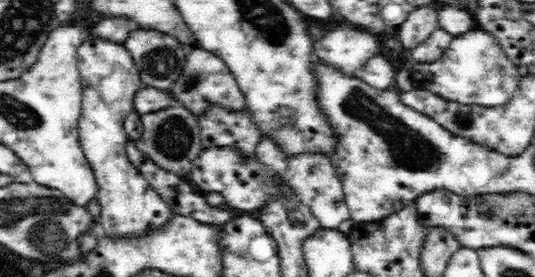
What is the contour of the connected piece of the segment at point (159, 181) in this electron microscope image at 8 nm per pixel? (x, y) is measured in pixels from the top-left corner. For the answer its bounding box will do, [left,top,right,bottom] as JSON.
[127,136,238,226]

